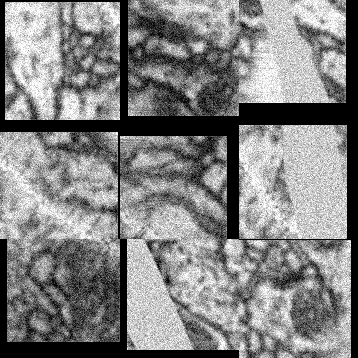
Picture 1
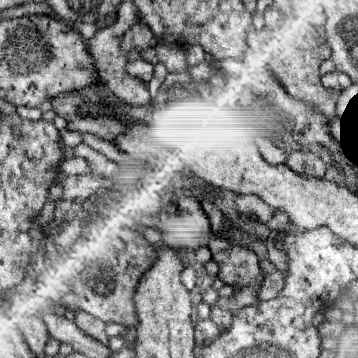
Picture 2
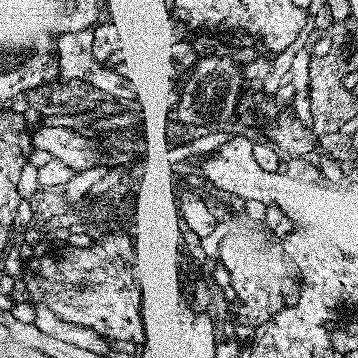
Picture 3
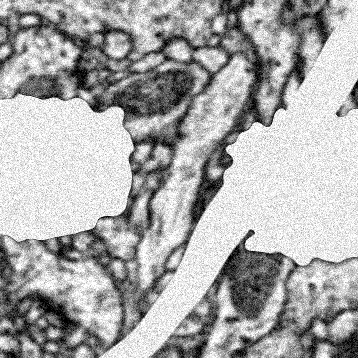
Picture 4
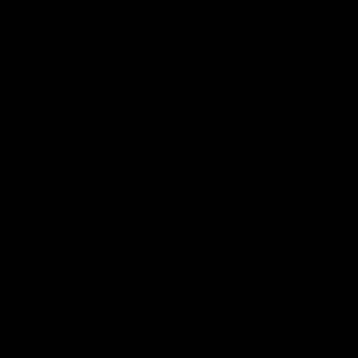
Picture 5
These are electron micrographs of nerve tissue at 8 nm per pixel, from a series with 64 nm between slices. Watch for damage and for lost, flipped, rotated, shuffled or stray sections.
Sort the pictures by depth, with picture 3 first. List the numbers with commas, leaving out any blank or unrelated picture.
3, 2, 4, 1

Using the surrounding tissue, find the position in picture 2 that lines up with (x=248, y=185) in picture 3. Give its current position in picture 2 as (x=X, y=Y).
(x=248, y=175)

